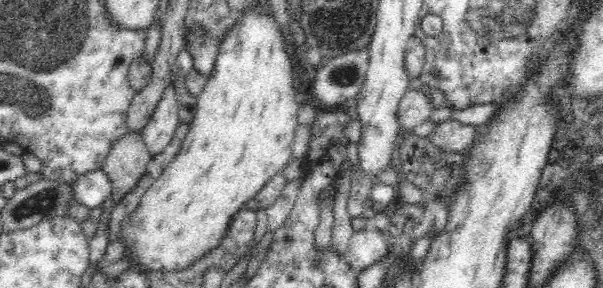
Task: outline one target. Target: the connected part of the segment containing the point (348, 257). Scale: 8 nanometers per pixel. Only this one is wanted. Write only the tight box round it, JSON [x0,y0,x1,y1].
[344,226,387,271]

